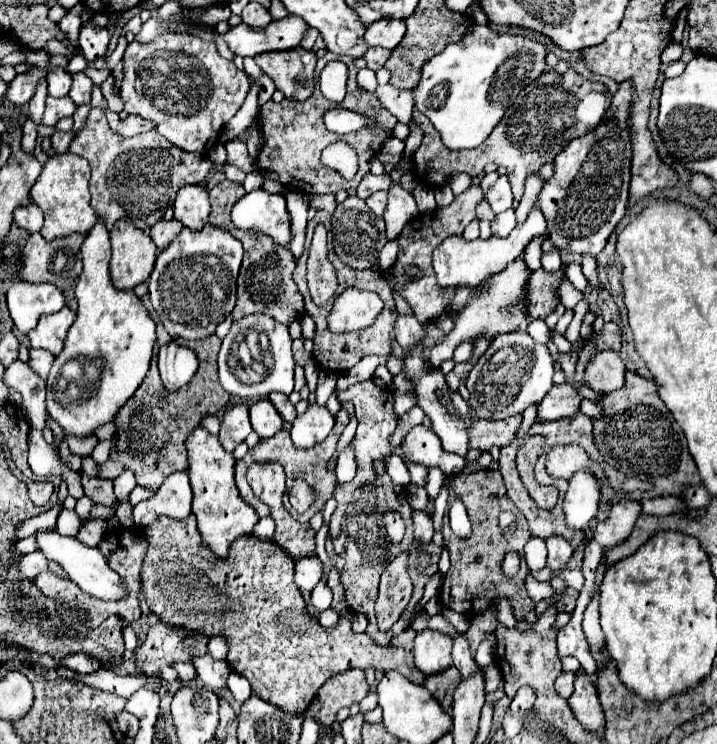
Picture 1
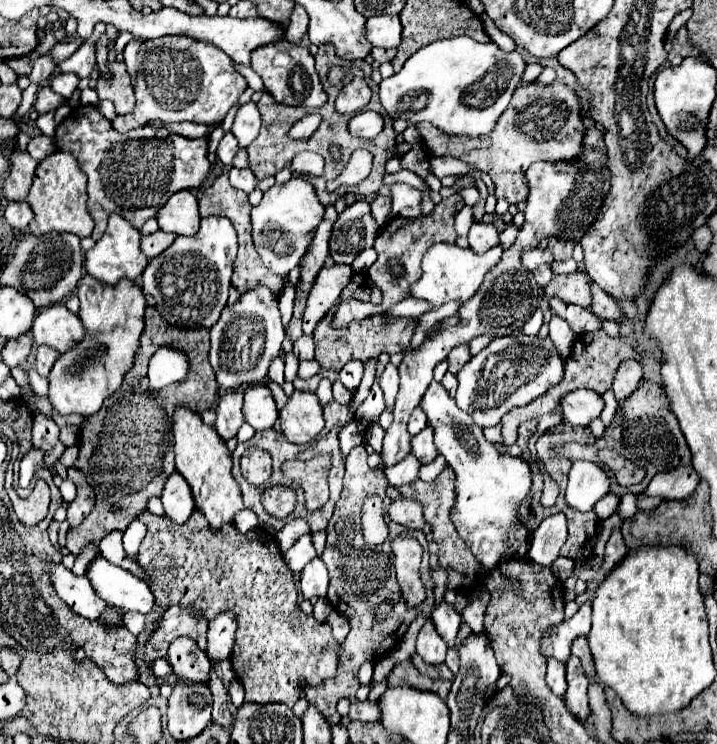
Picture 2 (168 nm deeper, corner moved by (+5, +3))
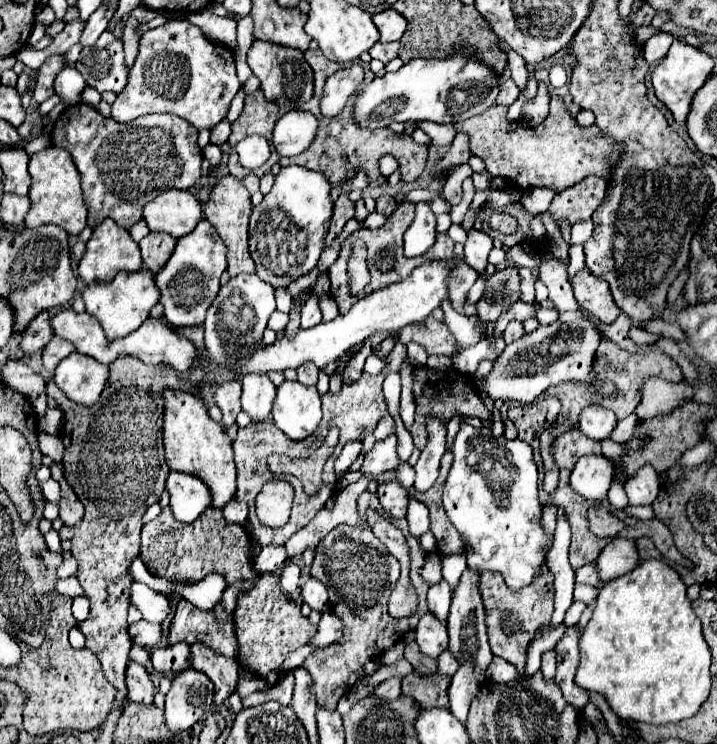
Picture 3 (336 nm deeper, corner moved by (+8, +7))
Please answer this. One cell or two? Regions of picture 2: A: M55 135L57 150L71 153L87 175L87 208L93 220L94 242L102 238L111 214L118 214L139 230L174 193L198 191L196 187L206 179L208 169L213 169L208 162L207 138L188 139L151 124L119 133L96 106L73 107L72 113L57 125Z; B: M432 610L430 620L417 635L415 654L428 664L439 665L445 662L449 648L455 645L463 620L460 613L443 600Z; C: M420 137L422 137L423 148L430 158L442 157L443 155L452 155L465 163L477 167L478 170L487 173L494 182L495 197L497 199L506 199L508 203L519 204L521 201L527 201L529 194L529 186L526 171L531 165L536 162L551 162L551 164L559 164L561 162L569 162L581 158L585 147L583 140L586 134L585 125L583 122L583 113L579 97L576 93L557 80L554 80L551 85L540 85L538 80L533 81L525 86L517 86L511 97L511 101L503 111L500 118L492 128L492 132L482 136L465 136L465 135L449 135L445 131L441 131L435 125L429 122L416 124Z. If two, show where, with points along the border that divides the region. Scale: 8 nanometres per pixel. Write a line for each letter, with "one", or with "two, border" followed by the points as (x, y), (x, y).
A: one
B: two, border (430, 620), (439, 636), (449, 647)
C: one

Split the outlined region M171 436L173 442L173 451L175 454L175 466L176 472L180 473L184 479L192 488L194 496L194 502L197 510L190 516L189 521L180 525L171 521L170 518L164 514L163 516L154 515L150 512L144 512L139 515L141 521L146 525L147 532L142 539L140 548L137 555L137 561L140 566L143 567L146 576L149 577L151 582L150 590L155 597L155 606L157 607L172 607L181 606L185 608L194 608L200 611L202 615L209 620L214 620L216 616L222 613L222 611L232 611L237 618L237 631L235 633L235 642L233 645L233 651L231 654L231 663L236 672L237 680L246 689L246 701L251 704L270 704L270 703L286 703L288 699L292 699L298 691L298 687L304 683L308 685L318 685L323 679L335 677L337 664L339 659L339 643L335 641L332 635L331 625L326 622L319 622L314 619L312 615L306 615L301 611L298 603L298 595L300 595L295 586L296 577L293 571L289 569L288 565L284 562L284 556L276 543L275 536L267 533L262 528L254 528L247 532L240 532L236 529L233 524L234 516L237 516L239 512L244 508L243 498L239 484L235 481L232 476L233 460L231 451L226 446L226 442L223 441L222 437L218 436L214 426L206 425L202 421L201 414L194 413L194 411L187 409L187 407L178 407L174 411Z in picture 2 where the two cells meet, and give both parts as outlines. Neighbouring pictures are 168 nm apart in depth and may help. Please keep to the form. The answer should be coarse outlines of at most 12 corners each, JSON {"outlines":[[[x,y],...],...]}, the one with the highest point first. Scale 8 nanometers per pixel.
{"outlines":[[[174,411],[176,472],[212,529],[244,504],[226,442],[201,414]],[[144,512],[155,606],[237,618],[248,703],[335,677],[275,536]]]}

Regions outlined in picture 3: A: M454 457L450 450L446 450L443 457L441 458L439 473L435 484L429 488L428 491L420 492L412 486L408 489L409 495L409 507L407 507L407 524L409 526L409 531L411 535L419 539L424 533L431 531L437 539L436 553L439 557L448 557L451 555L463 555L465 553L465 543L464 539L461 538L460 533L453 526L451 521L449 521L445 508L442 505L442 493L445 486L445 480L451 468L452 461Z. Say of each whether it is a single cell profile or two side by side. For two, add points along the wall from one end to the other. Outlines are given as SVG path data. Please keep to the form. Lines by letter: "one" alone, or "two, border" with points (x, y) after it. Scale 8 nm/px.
A: two, border (410, 495), (420, 500), (427, 507), (430, 530)

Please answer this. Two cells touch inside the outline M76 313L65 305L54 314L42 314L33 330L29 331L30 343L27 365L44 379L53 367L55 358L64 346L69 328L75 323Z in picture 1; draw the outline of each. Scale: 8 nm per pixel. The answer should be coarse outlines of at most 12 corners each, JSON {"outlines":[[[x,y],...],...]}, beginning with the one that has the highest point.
{"outlines":[[[65,305],[42,314],[29,331],[30,348],[62,351],[76,313]],[[30,348],[27,365],[47,379],[55,358],[48,350]]]}

